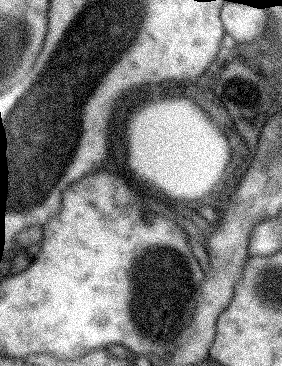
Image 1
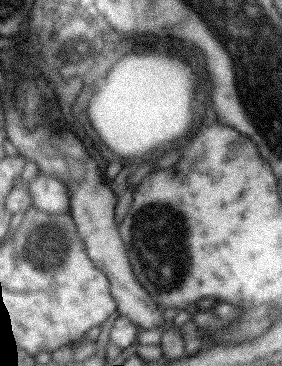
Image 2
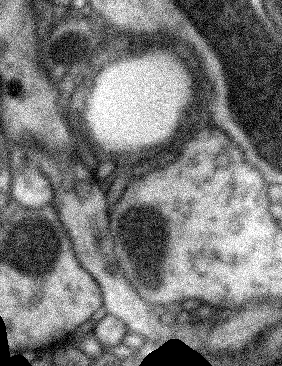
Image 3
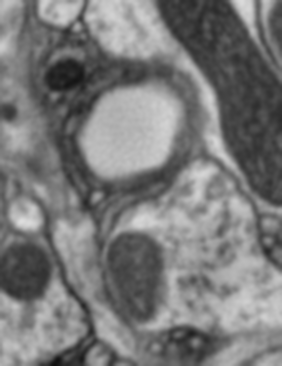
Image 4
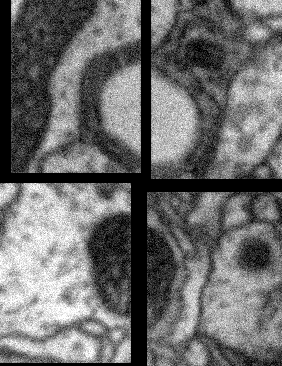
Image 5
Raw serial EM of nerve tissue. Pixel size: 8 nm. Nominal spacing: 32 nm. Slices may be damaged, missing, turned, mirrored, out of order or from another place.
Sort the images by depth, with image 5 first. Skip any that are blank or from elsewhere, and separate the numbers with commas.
5, 1, 2, 4, 3

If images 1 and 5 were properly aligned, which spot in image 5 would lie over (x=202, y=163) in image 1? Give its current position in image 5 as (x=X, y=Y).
(x=174, y=128)

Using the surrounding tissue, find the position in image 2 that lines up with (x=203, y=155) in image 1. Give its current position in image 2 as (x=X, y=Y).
(x=115, y=112)

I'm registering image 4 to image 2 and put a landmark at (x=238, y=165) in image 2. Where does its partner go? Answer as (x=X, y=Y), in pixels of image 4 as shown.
(x=219, y=200)

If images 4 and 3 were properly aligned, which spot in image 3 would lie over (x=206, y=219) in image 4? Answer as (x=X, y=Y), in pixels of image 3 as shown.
(x=214, y=190)

